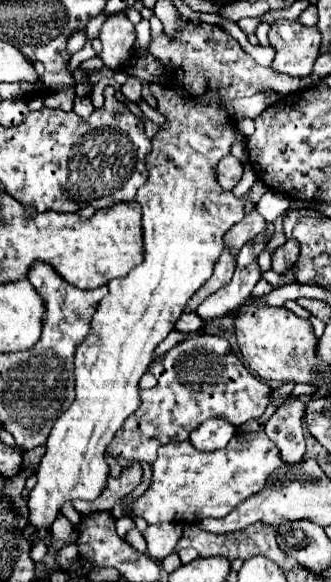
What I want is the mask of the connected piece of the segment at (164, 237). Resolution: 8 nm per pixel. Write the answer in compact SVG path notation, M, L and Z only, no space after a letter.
M185 22L185 24L181 24L181 26L175 30L173 36L167 36L165 32L161 32L159 36L151 38L147 52L149 52L151 56L155 56L157 60L163 62L165 72L171 74L171 82L173 82L173 84L149 84L149 90L153 92L153 96L155 96L155 100L157 100L155 110L159 110L159 114L165 116L165 124L163 124L163 128L159 128L157 134L151 138L151 146L153 146L153 148L151 148L151 152L147 154L149 178L147 178L147 182L143 184L143 188L139 188L137 198L135 198L135 200L141 204L141 208L143 208L145 260L143 260L143 264L141 264L139 268L133 268L123 280L119 280L119 282L109 282L109 284L107 284L107 286L109 286L109 294L99 302L99 308L95 310L95 316L93 316L93 320L91 320L91 332L85 336L83 344L81 344L81 346L77 348L77 352L75 352L75 400L73 400L71 408L69 408L63 416L59 416L59 420L55 422L55 428L51 430L51 436L49 436L49 440L47 440L47 454L43 456L43 460L41 460L41 464L39 464L39 468L37 468L37 484L35 484L35 488L31 490L29 500L27 500L29 520L39 528L39 538L43 538L45 530L53 524L53 520L55 520L57 512L61 510L61 504L63 504L63 502L75 500L75 498L95 500L95 498L103 492L103 488L105 488L105 484L107 484L107 476L109 476L109 466L107 466L107 462L105 462L105 448L107 448L107 444L111 442L111 438L115 436L115 432L121 428L121 424L125 422L125 418L127 418L129 414L133 414L133 412L139 408L139 404L141 404L141 398L139 398L139 380L141 380L141 376L143 376L143 374L147 372L147 368L149 368L149 362L151 362L151 356L153 356L155 346L157 346L161 340L165 340L171 330L175 330L175 320L179 320L179 316L183 314L183 308L185 308L185 304L189 302L189 298L207 282L207 278L211 278L213 266L215 266L215 262L217 262L217 258L219 258L219 254L221 254L221 250L223 250L223 246L225 246L225 244L223 244L223 234L225 234L231 226L235 226L237 222L243 220L243 216L245 216L245 202L251 200L253 204L257 204L257 202L261 200L261 196L268 190L268 187L258 179L245 196L237 198L237 196L233 196L231 192L225 192L225 190L219 186L219 182L217 182L217 164L219 164L221 158L225 158L225 156L231 154L231 146L237 142L237 128L233 126L235 122L231 120L229 112L225 112L223 104L225 104L227 100L231 100L231 98L243 98L243 96L257 94L257 92L261 92L263 88L277 88L281 94L289 94L289 92L299 90L299 80L297 80L297 78L287 76L287 74L281 74L281 72L271 72L271 68L259 66L259 64L253 60L253 56L247 54L247 52L241 48L241 44L239 44L229 32L225 32L221 26L215 26L215 24L207 24L207 22L201 22L201 24Z

